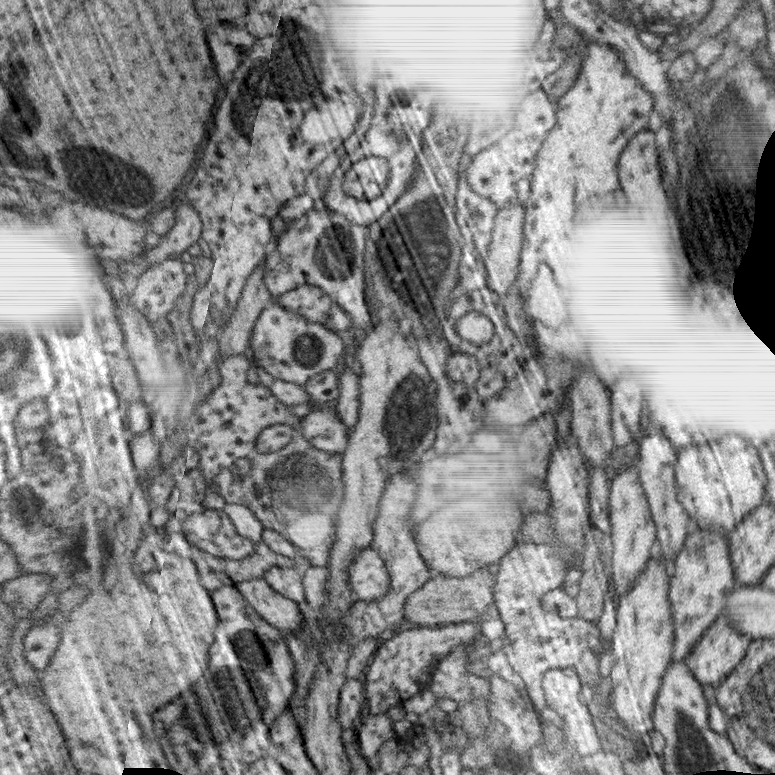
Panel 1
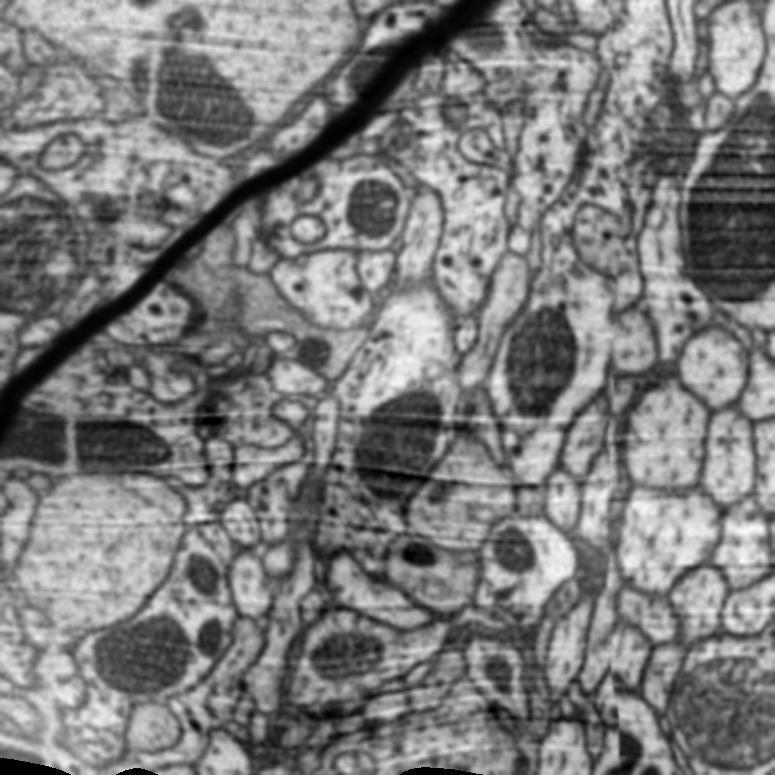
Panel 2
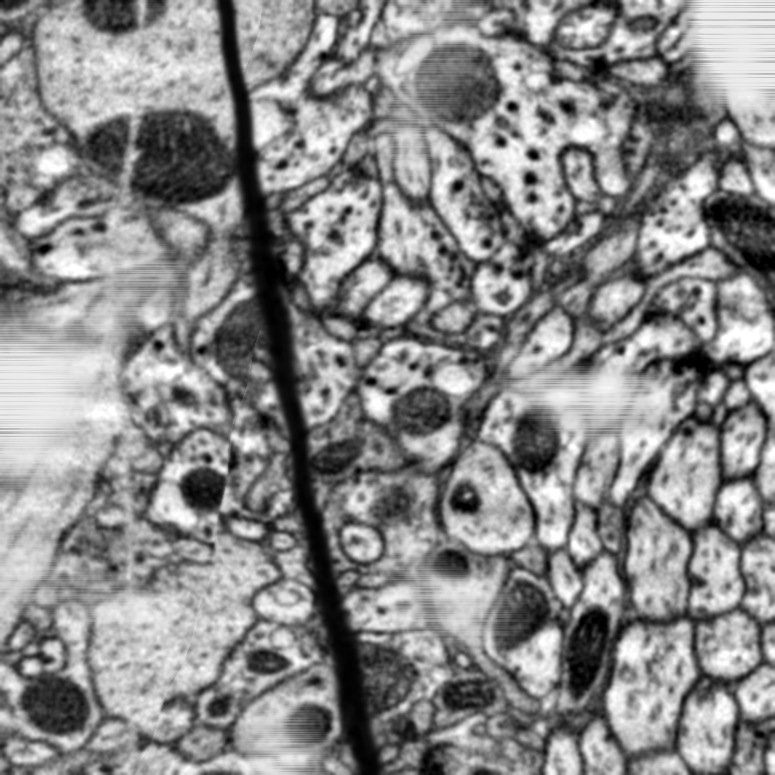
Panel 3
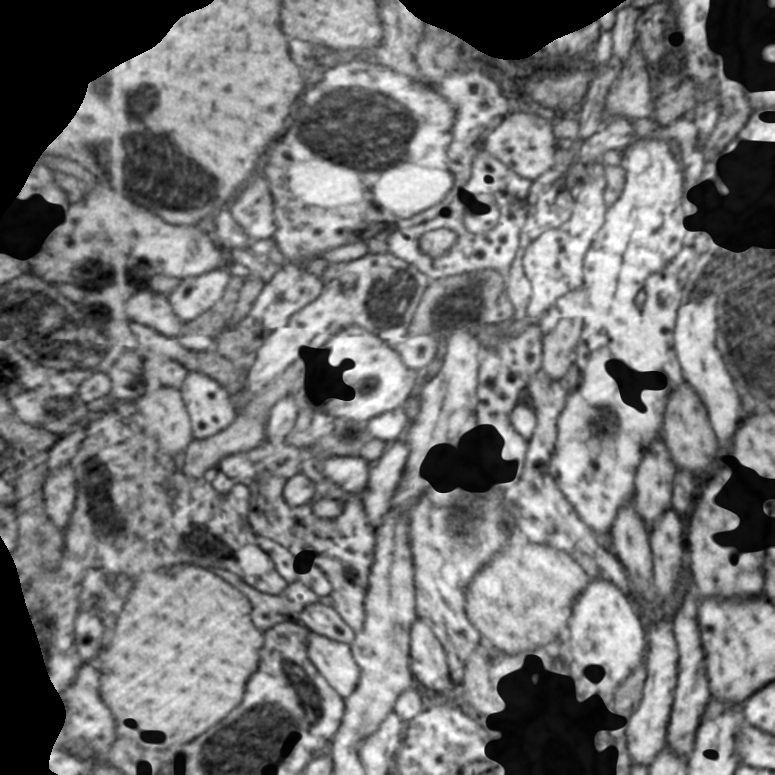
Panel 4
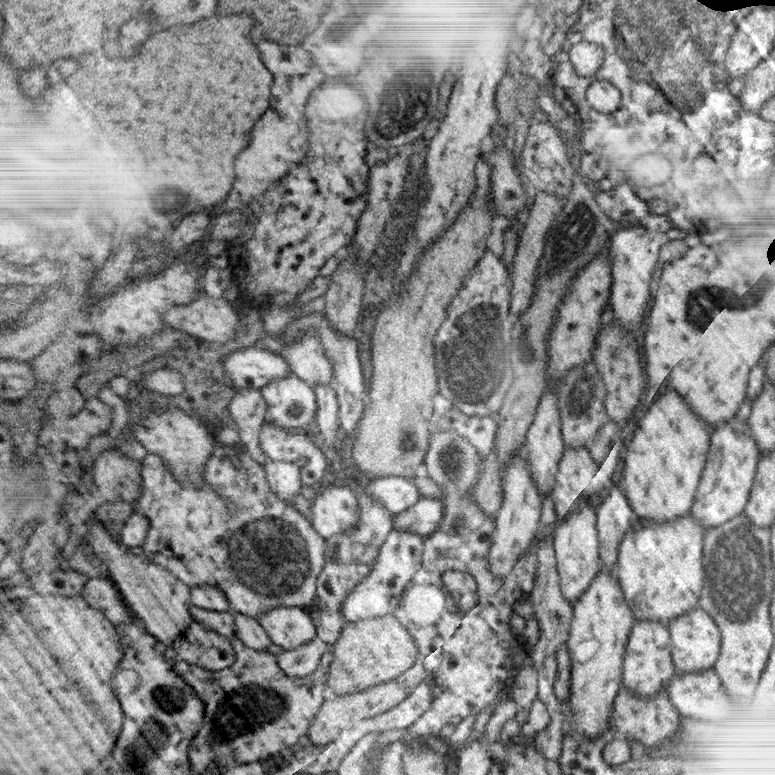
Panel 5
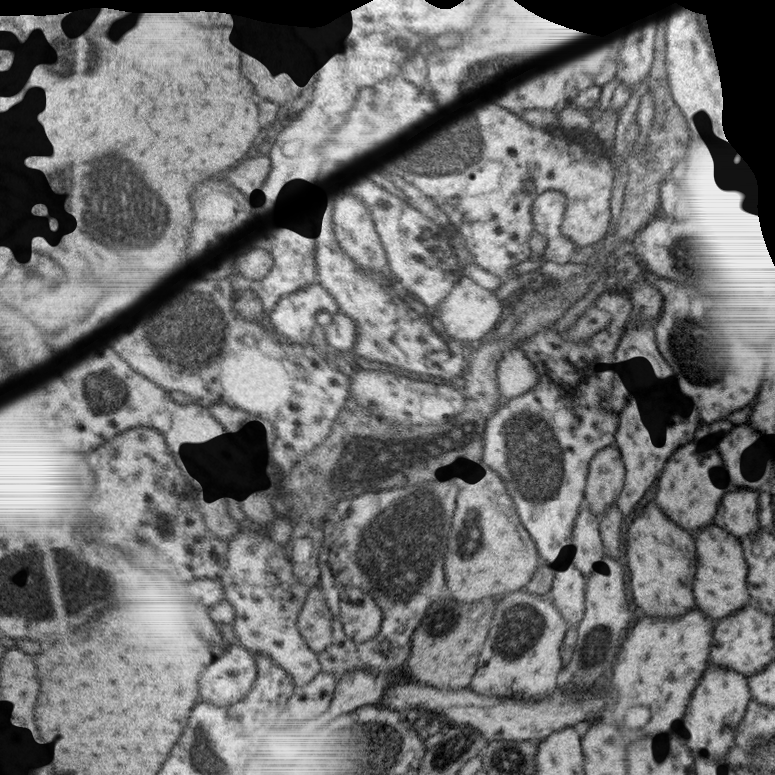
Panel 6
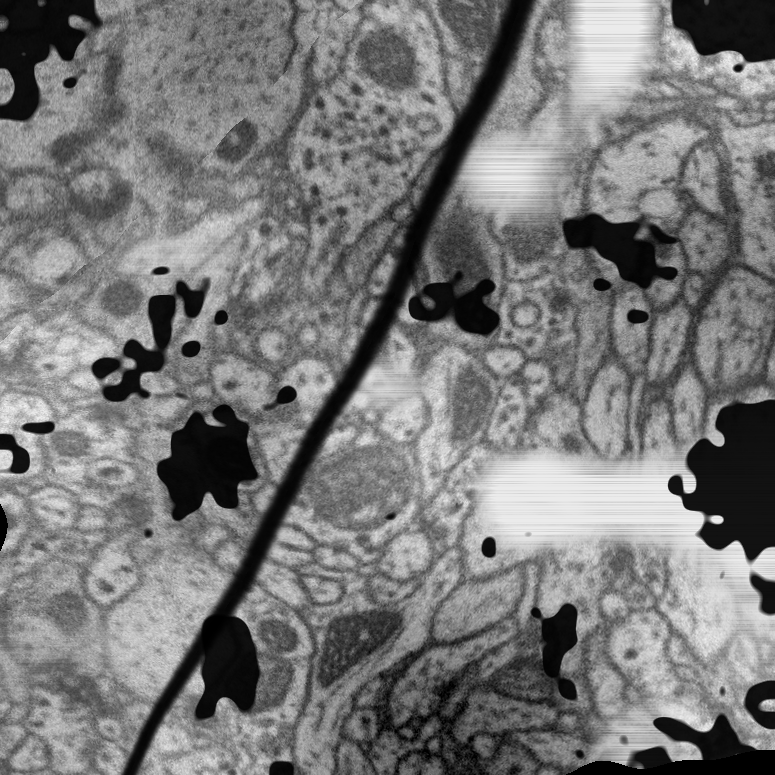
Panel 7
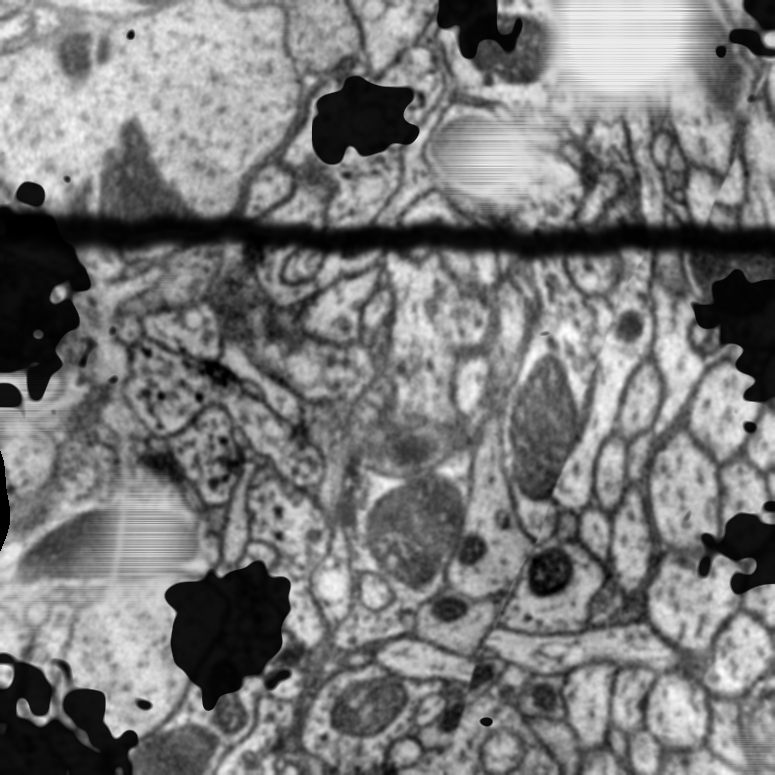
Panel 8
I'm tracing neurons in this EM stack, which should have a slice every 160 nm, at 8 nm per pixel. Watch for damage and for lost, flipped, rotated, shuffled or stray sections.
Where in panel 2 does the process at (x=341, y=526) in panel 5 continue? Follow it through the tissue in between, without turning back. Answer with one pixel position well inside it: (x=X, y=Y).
(x=295, y=380)

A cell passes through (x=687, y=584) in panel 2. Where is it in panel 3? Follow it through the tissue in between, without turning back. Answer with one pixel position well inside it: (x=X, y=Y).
(x=707, y=728)

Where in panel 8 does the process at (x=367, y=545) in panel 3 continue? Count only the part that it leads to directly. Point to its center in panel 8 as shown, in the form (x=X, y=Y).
(x=376, y=594)

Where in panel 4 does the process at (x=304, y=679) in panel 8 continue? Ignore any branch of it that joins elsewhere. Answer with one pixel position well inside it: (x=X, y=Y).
(x=336, y=661)

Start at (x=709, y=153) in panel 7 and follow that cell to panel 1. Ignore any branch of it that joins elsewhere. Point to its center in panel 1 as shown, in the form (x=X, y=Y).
(x=639, y=169)

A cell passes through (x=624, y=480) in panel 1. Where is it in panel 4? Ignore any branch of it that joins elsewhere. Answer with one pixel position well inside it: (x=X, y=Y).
(x=647, y=731)

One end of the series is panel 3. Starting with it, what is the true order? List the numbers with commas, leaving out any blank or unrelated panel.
3, 6, 8, 2, 4, 1, 7, 5

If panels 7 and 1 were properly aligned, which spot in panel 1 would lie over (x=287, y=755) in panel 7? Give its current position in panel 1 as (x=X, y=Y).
(x=264, y=767)

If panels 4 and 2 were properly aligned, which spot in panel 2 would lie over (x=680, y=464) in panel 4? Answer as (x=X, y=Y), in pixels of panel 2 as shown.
(x=628, y=346)

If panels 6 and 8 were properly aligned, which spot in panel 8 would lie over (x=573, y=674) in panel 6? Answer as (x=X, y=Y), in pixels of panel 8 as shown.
(x=602, y=628)

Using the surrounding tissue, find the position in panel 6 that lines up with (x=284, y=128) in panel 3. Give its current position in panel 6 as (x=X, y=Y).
(x=240, y=207)

